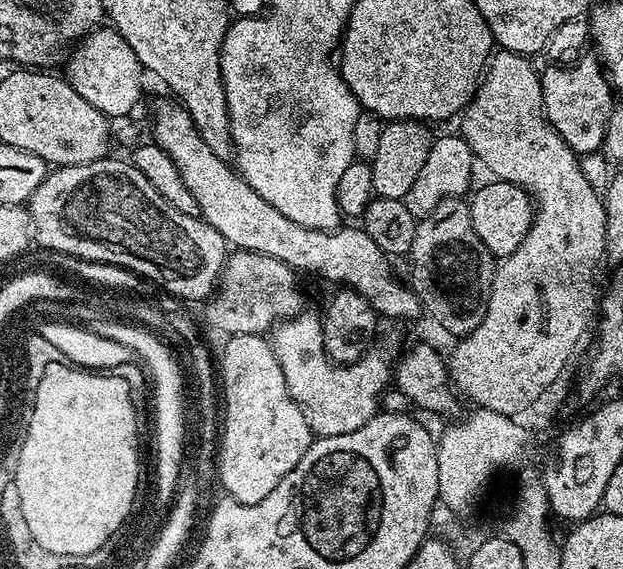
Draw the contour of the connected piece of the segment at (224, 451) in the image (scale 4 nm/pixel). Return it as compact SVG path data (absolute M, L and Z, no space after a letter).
M232 334L226 339L227 351L223 354L223 363L218 363L217 374L223 377L221 384L221 445L218 447L217 469L224 484L231 486L231 494L242 502L257 504L257 500L265 500L281 480L305 456L305 452L313 441L309 424L303 415L303 409L289 396L289 388L285 384L285 372L281 372L281 364L273 352L270 341L258 334Z

